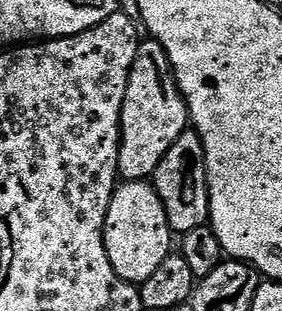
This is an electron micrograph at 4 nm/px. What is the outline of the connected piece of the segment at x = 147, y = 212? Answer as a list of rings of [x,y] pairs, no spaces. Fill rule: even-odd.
[[[147,181],[120,182],[111,196],[103,226],[105,249],[117,277],[136,285],[149,281],[161,261],[172,254],[171,238],[173,232],[154,186]]]

